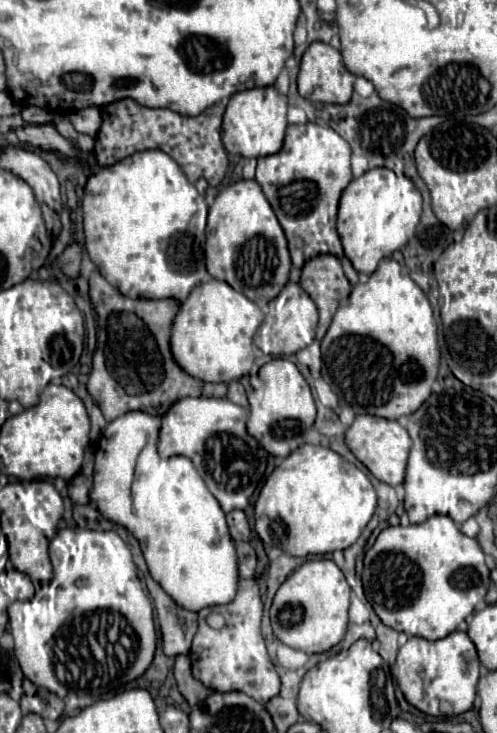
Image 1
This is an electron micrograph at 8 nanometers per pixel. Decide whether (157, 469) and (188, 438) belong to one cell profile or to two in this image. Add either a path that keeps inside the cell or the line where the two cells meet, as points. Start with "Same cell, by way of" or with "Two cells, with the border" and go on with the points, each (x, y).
Two cells, with the border (162, 426), (160, 428), (160, 437), (158, 442), (159, 457), (162, 457), (163, 459), (168, 459), (175, 455), (185, 456), (194, 463), (196, 470)

